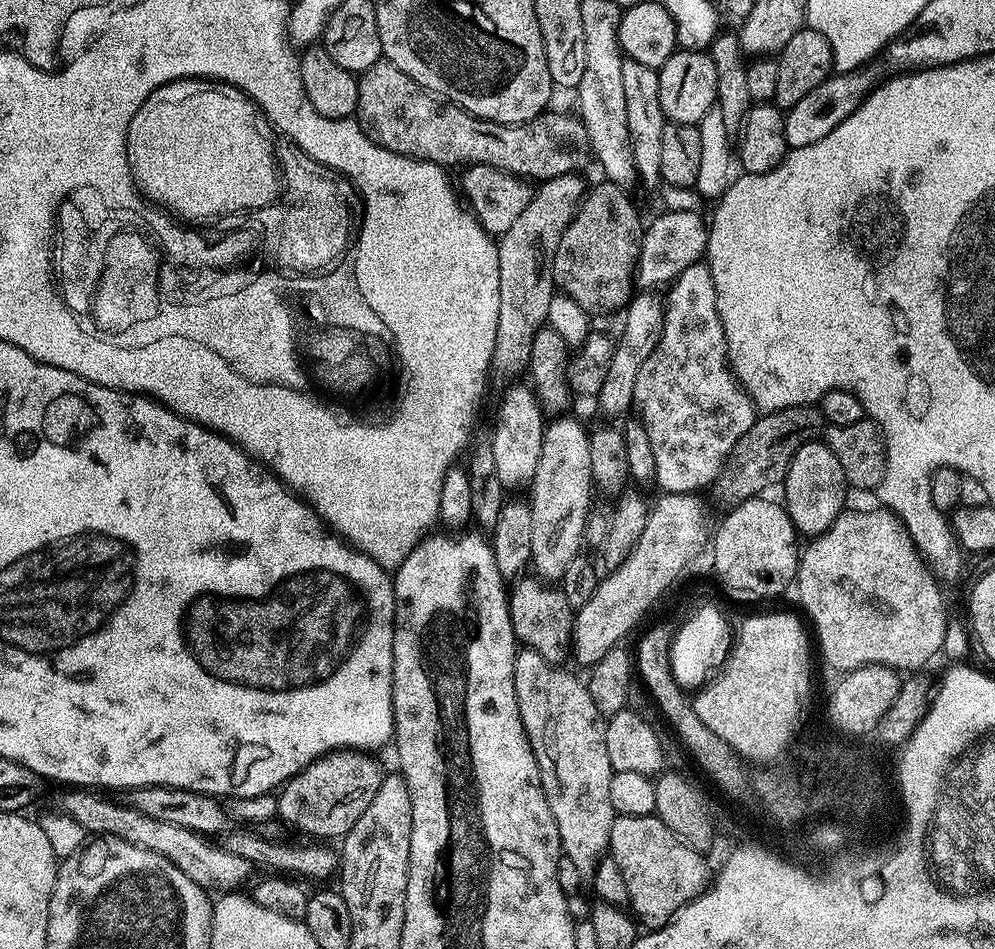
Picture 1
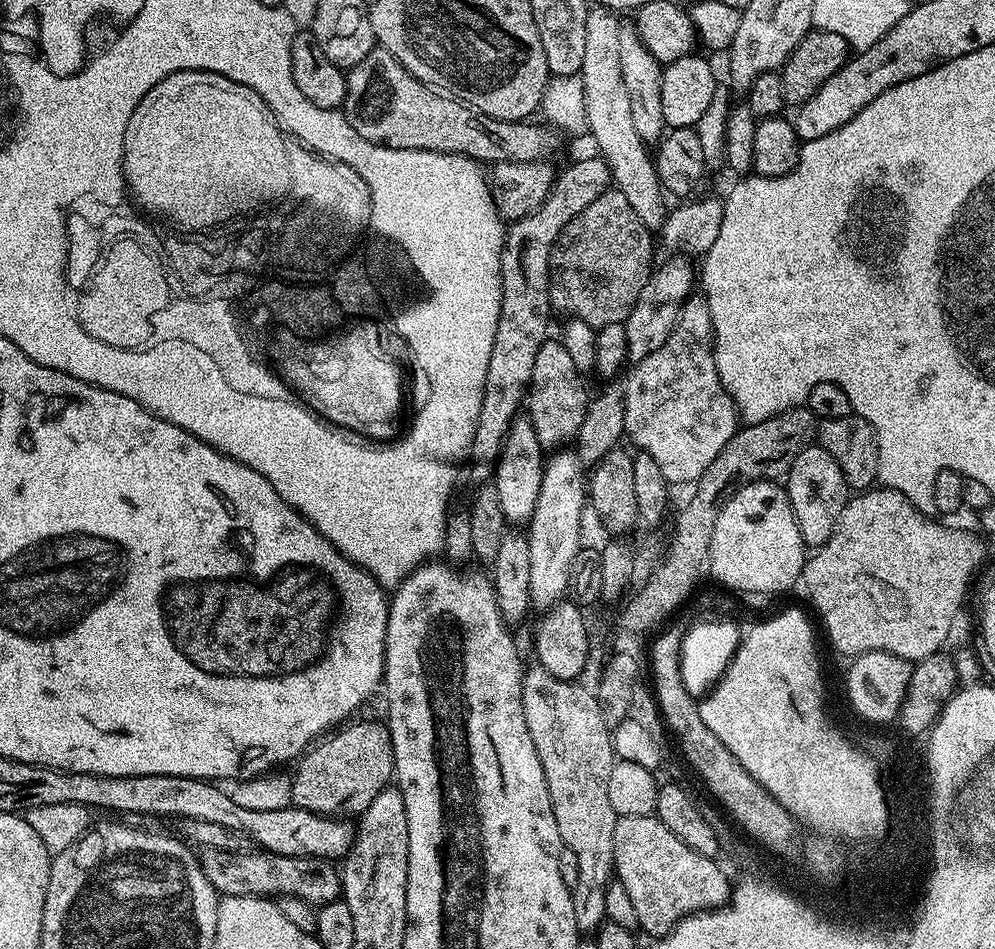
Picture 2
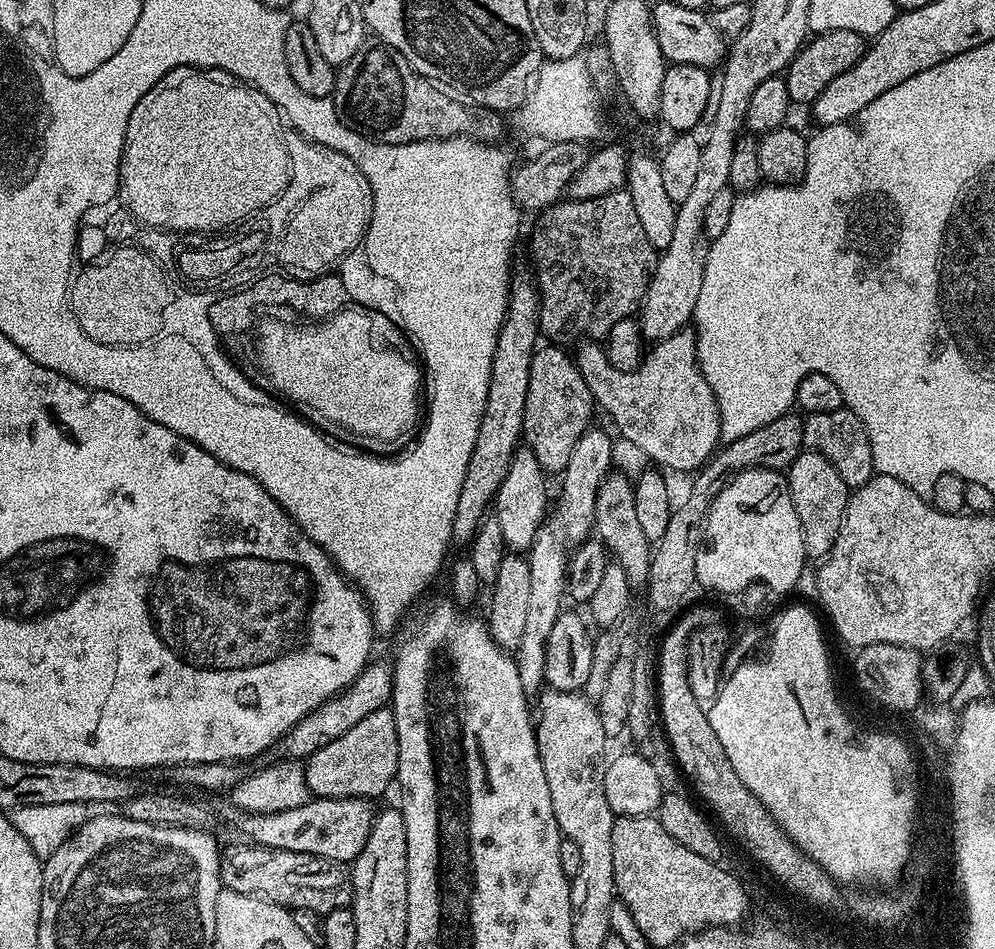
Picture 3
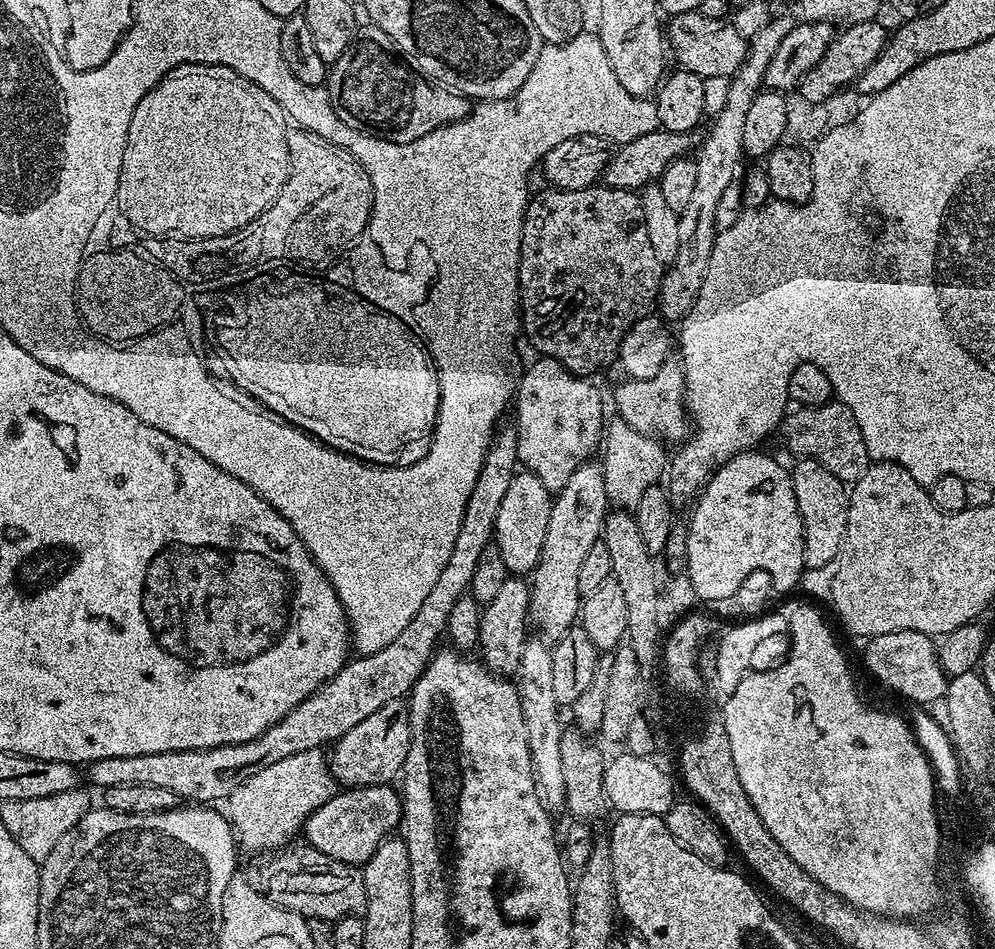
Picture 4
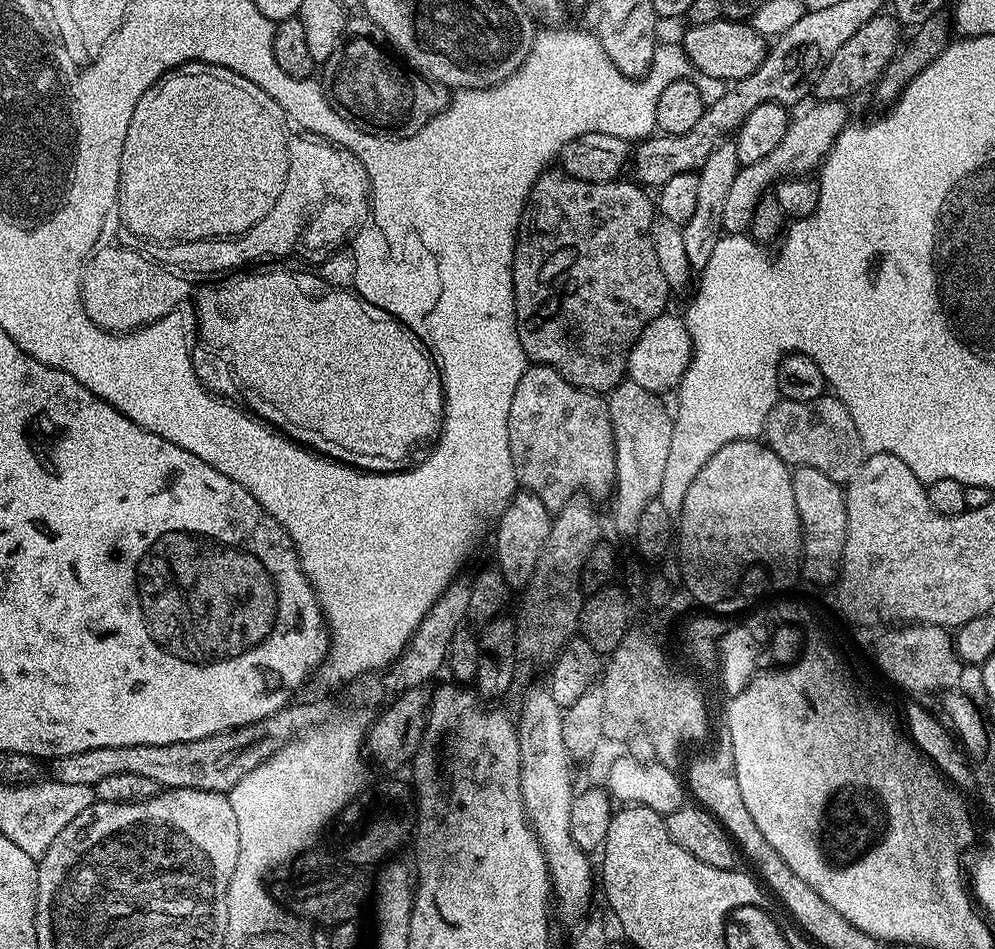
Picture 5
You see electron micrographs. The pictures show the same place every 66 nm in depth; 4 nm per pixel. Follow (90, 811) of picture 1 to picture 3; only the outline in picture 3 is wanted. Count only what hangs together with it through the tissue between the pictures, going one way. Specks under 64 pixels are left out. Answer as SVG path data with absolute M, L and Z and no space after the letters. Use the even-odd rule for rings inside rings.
M240 843L244 844L225 847L220 854L220 883L227 891L258 896L289 910L314 910L317 914L351 905L350 872L341 861L298 854L298 850L274 850L261 844Z

